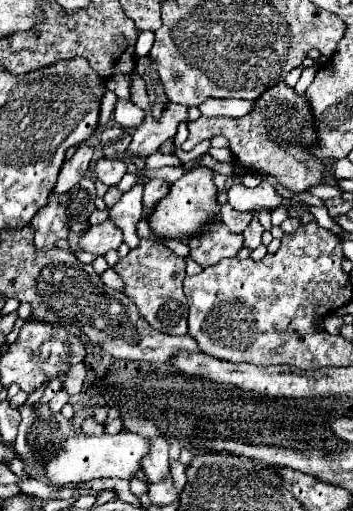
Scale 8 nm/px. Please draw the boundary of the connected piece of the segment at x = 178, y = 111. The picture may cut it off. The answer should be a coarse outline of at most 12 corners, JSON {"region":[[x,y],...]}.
{"region":[[166,104],[162,118],[148,114],[128,152],[150,156],[188,122],[188,108]]}

